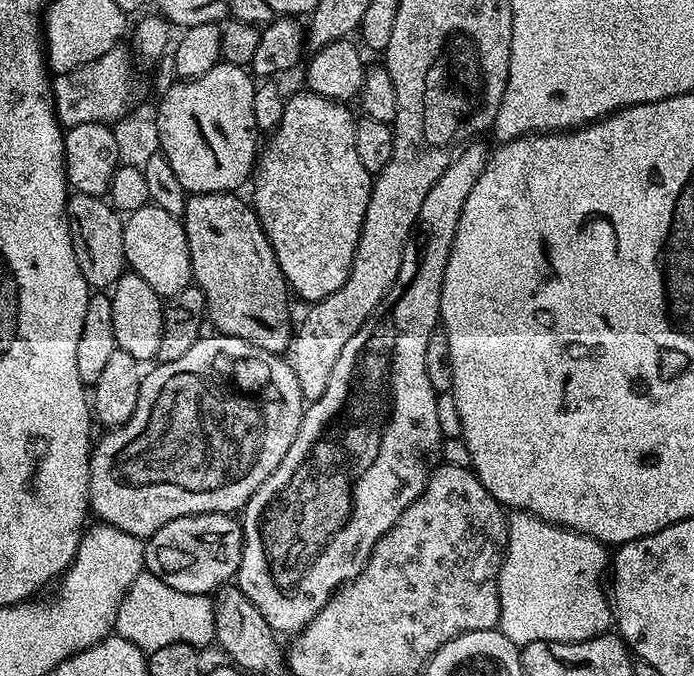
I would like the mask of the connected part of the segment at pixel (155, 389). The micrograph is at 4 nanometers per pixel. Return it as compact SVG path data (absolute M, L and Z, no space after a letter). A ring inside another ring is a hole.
M219 334L201 335L199 340L182 354L182 358L174 358L174 362L160 362L149 367L144 373L144 381L138 394L138 406L134 406L134 414L122 426L105 431L104 437L95 441L90 458L90 490L88 506L93 517L101 524L109 524L126 534L134 534L141 538L153 536L166 522L174 522L183 516L197 516L207 512L227 512L236 514L247 504L248 499L274 474L278 462L286 458L286 450L290 450L290 442L294 442L294 434L298 434L298 426L304 417L306 401L302 390L298 390L298 378L294 374L291 363L283 355L267 352L242 338L221 336Z

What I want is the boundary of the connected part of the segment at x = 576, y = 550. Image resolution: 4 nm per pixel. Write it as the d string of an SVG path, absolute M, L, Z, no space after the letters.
M516 510L507 517L508 543L504 545L504 560L498 574L500 599L499 631L518 646L530 642L582 642L605 635L613 627L614 617L606 588L600 585L610 564L610 552L600 541L569 528L559 528L533 516L531 512Z

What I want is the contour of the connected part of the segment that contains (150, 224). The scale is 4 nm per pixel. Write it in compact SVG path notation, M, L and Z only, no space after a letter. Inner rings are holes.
M149 202L138 210L127 213L123 226L125 265L137 272L161 298L178 294L193 283L188 239L184 225L177 217Z

